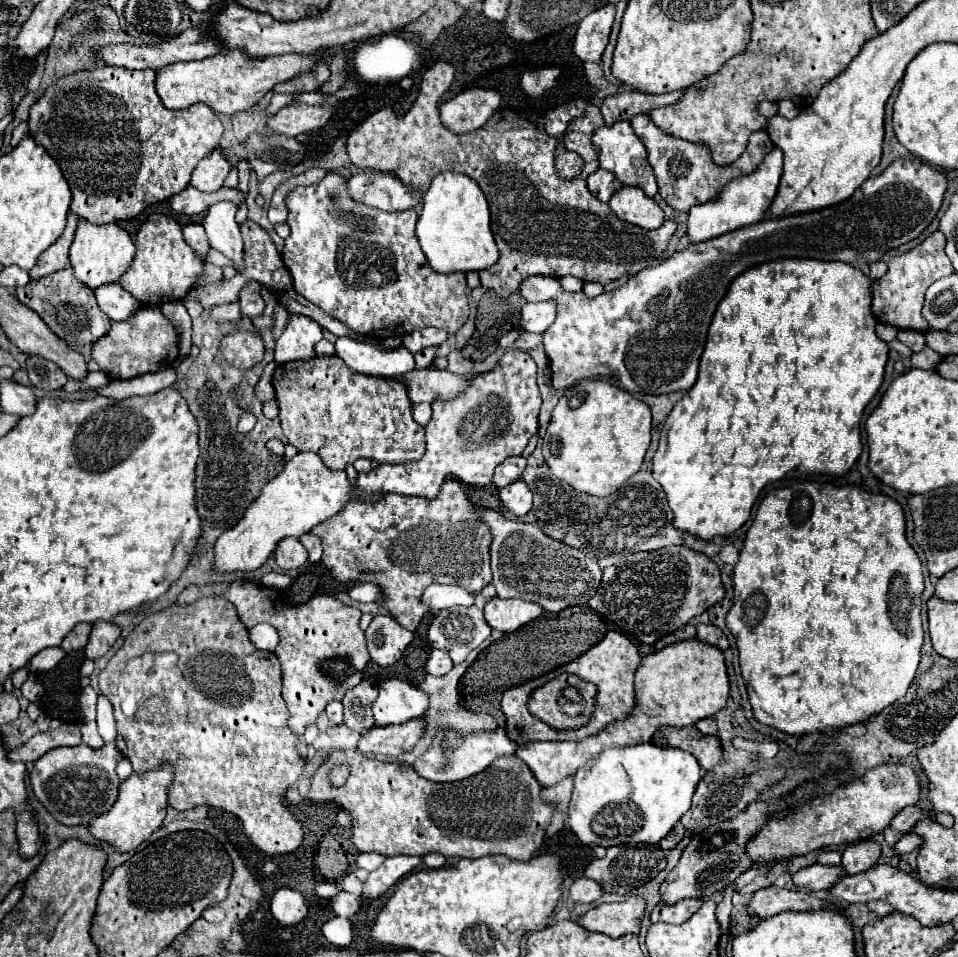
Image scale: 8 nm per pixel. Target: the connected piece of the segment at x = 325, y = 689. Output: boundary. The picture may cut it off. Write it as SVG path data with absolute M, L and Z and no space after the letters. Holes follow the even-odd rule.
M236 580L228 584L222 582L222 584L206 584L206 586L188 586L178 596L176 604L186 606L196 602L200 596L212 596L212 594L228 598L236 606L236 612L248 630L260 622L266 622L278 630L280 642L274 654L282 664L282 696L290 712L288 726L298 736L304 734L304 728L318 718L318 714L326 708L328 702L342 700L346 691L353 688L352 672L362 672L364 666L370 662L370 654L366 650L366 638L358 626L362 612L358 608L342 604L340 600L334 600L332 596L322 594L322 596L314 596L302 606L286 606L276 590L258 586L254 582ZM328 660L346 660L348 670L344 672L344 676L326 674L322 664ZM347 677L351 682L345 682Z

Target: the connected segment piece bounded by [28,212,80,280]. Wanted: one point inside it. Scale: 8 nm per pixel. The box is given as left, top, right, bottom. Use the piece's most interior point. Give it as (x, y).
(55, 258)

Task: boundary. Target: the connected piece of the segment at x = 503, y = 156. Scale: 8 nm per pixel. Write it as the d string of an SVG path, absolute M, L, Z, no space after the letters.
M436 62L434 66L424 69L420 84L420 93L410 112L404 116L396 116L390 106L382 108L368 116L359 123L355 129L348 133L346 149L350 154L352 164L360 168L372 168L390 172L396 176L402 176L406 184L412 188L418 188L420 192L426 192L430 188L430 182L436 174L446 170L456 170L462 174L468 174L474 178L482 192L488 198L490 212L492 212L492 232L498 246L498 262L490 268L484 268L478 272L480 284L488 290L494 290L498 296L506 298L514 292L518 292L520 280L524 280L528 274L544 274L544 276L576 276L582 282L600 282L608 284L610 280L616 280L624 274L636 274L644 270L646 266L652 266L658 262L660 254L666 250L672 234L676 232L676 222L666 220L658 230L644 230L638 226L632 226L628 222L622 222L614 216L608 204L594 198L586 188L586 176L590 176L594 170L600 168L596 150L592 146L592 134L604 126L604 118L600 110L594 104L588 104L586 116L580 120L572 120L568 134L564 138L564 148L570 152L576 152L582 160L582 172L570 180L564 180L558 176L554 158L556 158L556 140L552 136L546 136L546 132L534 128L542 124L542 116L534 110L498 110L482 128L468 132L468 134L454 134L440 122L440 99L444 92L449 90L454 79L454 67L448 62Z

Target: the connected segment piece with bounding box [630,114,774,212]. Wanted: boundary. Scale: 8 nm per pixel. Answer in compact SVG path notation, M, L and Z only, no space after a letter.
M648 114L634 116L634 120L630 120L630 122L632 122L636 136L644 142L644 146L648 150L648 162L654 168L654 174L656 174L656 180L660 186L660 196L666 200L666 204L670 208L674 208L678 212L688 212L692 206L716 198L720 194L720 190L726 186L726 182L752 172L758 166L758 162L762 162L764 156L774 148L768 134L764 130L758 130L748 138L748 148L736 162L732 162L730 166L714 166L712 158L710 158L710 150L706 146L692 144L692 142L686 142L682 138L662 132L650 120Z

